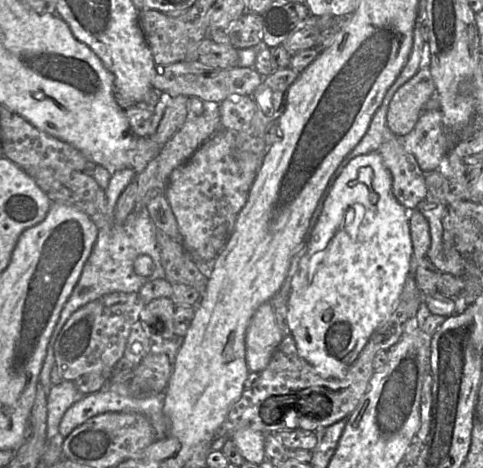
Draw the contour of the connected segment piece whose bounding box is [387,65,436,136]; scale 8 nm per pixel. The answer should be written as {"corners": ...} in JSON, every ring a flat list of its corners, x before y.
{"corners":[[426,65,393,95,387,112,389,129,397,136,411,132,433,93,436,93,436,88]]}

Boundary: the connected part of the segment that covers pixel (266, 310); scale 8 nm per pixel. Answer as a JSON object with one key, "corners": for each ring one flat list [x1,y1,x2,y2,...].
{"corners":[[272,302,262,303,253,314,245,335,248,369,251,372,264,370,282,339]]}

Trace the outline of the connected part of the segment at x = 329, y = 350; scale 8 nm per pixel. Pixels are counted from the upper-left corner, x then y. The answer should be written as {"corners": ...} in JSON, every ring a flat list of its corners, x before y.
{"corners":[[378,151,358,155,351,159,335,180,327,196,322,212,310,232,307,240,308,250,301,258,299,268,292,280,292,287,287,303,287,320,294,337,298,354,311,364,318,374,326,379,344,378,357,359,373,331,378,325,389,318,398,304,407,277,409,276,413,246,410,234,409,213,395,198,392,192,392,176,385,167]]}

